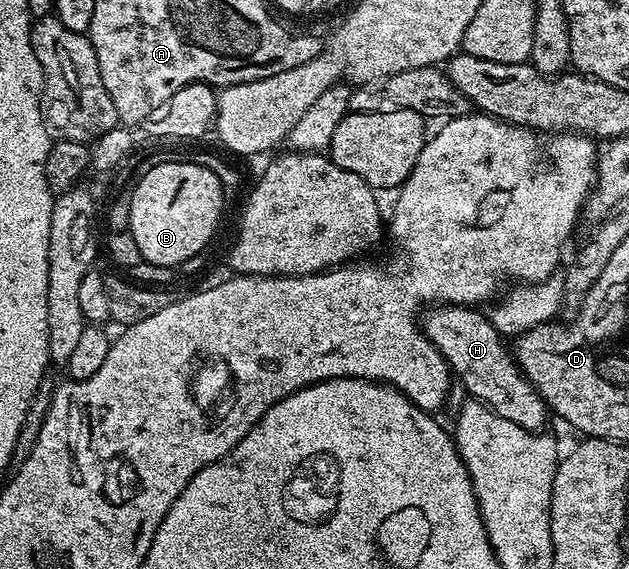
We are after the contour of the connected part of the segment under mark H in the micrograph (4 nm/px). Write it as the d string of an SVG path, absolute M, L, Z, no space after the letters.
M441 303L432 305L419 316L424 335L442 353L458 383L469 391L477 403L485 403L498 417L522 425L522 429L537 433L545 430L544 422L550 419L544 398L521 373L505 336L494 327L491 318L472 305Z

